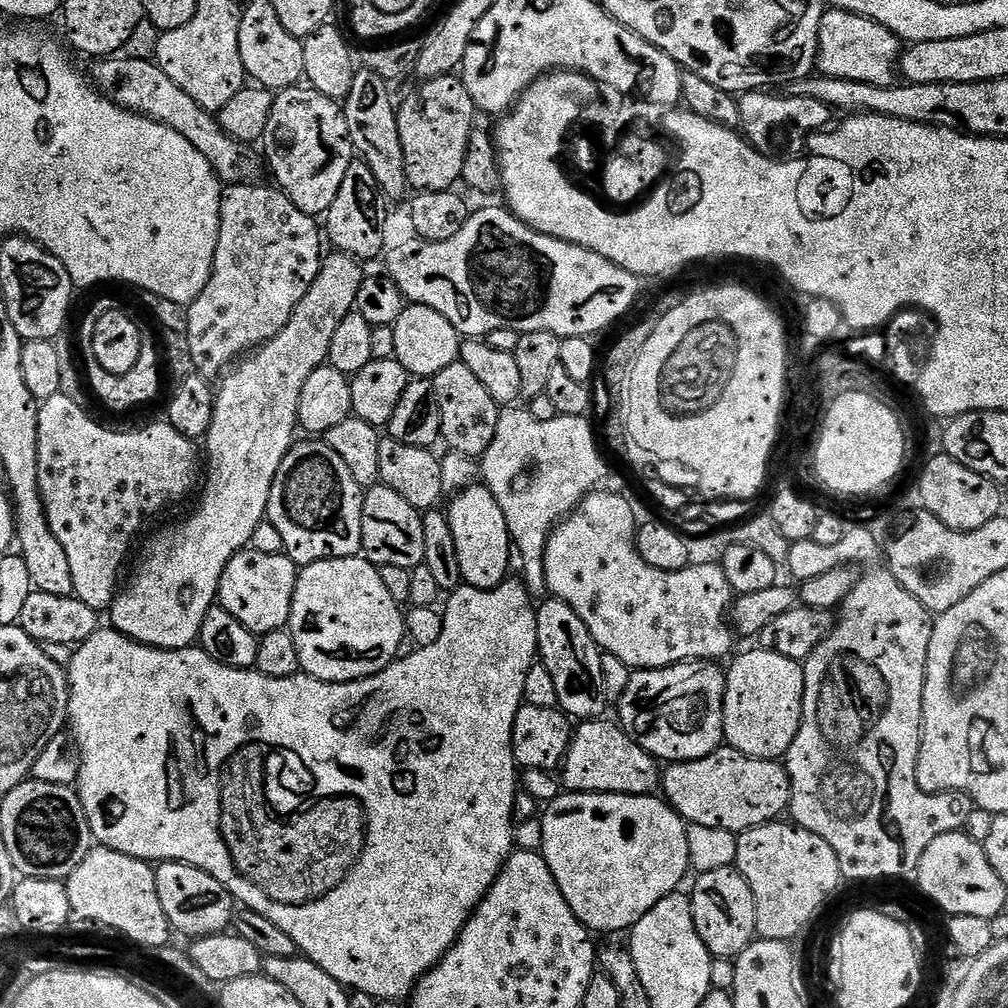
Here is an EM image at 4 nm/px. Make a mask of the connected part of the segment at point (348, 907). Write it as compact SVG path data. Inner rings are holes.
M508 578L508 579L505 579L505 581L504 581L504 583L503 583L503 584L500 584L500 585L499 585L499 586L498 586L498 587L496 587L496 588L470 588L470 587L467 587L467 586L460 586L460 589L458 589L458 590L457 590L457 592L456 592L456 593L454 593L454 594L453 594L453 596L452 596L452 597L450 597L450 598L449 598L449 600L448 600L448 605L446 605L446 604L447 604L447 600L446 600L446 603L445 603L445 604L444 604L444 605L443 605L443 608L442 608L442 615L443 615L443 617L444 617L444 625L443 625L443 626L442 626L442 635L441 635L441 636L439 636L439 637L438 637L438 642L434 642L434 646L426 646L426 647L425 647L425 648L417 648L417 650L416 650L416 652L415 652L415 653L414 653L414 654L411 654L411 655L410 655L410 658L406 658L406 659L405 659L405 660L393 660L393 661L392 661L392 663L391 663L391 664L389 664L389 665L388 665L388 667L387 667L387 668L383 668L383 669L382 669L382 670L381 670L381 671L380 671L380 672L379 672L379 673L378 673L378 674L374 674L374 675L373 675L373 676L367 676L367 677L366 677L366 678L362 678L362 679L361 679L361 680L351 680L351 681L350 681L350 683L349 683L349 684L327 684L327 682L326 682L326 681L325 681L325 680L316 680L316 679L315 679L315 678L313 678L313 676L309 676L309 675L307 675L307 674L301 674L301 675L299 675L299 676L291 676L291 677L290 677L290 678L266 678L266 677L265 677L265 676L264 676L264 675L263 675L263 674L261 674L261 672L258 672L258 671L255 671L255 670L249 670L249 669L246 669L246 668L231 668L231 667L230 667L230 666L222 666L222 662L214 662L214 658L210 658L210 657L209 657L209 656L208 656L208 655L207 655L207 654L205 654L205 653L204 653L204 649L203 649L203 648L201 648L201 647L199 647L199 646L189 646L189 647L186 647L186 648L154 648L154 647L151 647L151 646L149 646L149 645L146 645L146 644L137 644L137 643L136 643L136 641L135 641L135 640L133 640L133 639L131 639L131 638L129 638L129 637L126 637L126 636L123 636L123 634L121 634L121 632L117 632L117 631L115 631L115 630L107 630L107 631L108 631L108 632L104 632L104 630L98 630L98 631L96 631L96 633L95 633L95 634L93 634L93 636L92 636L92 637L90 637L90 638L89 638L89 640L85 640L85 641L84 641L84 643L83 643L83 644L81 644L81 645L79 645L79 647L77 647L77 648L76 648L76 649L75 649L75 651L73 651L73 652L76 652L76 653L74 653L74 654L73 654L73 656L72 656L72 661L70 661L70 662L69 662L69 660L68 660L68 661L67 661L67 664L66 664L66 671L67 671L67 678L68 678L68 688L69 688L69 704L68 704L68 717L67 717L67 727L68 727L68 728L69 728L69 729L70 729L70 735L71 735L71 737L72 737L72 739L73 739L73 740L75 740L75 742L76 742L76 748L77 748L77 750L79 750L79 751L80 751L80 766L81 766L81 770L80 770L80 779L79 779L79 781L78 781L78 791L79 791L79 794L80 794L80 801L81 801L81 802L82 802L82 810L86 810L86 818L87 818L87 819L88 819L88 821L89 821L89 822L90 822L90 830L91 830L91 831L92 831L92 839L93 839L93 841L95 841L95 843L96 843L96 844L97 844L97 845L99 845L99 847L102 847L102 848L109 848L109 849L110 849L110 850L118 850L118 851L119 851L119 852L121 852L121 853L122 853L122 854L130 854L130 855L131 855L131 856L133 856L133 857L134 857L134 858L138 858L138 859L139 859L139 860L147 860L147 861L149 861L149 862L171 862L171 863L174 863L174 864L189 864L189 865L190 865L190 866L194 866L194 867L195 867L195 868L197 868L197 869L198 869L198 870L202 870L202 871L203 871L203 872L205 872L205 873L206 873L206 874L210 874L210 875L211 875L211 876L213 876L213 878L215 878L215 879L216 879L216 880L217 880L217 881L218 881L218 882L222 882L222 886L226 886L226 890L227 890L227 891L228 891L228 893L230 893L230 895L231 895L231 896L232 896L232 899L233 899L233 901L235 901L235 903L236 903L236 904L237 904L237 905L240 905L240 904L245 904L245 906L246 906L246 907L248 907L248 908L249 908L249 910L250 910L250 911L252 911L252 912L257 912L257 914L258 914L258 915L260 915L260 916L261 916L261 918L262 918L262 919L264 919L264 920L269 920L269 922L270 922L270 923L272 923L272 924L273 924L273 926L274 926L274 927L276 927L276 928L277 928L277 930L278 930L278 931L280 931L280 932L281 932L281 934L282 934L282 935L284 935L284 936L289 936L289 938L290 938L290 939L292 939L292 940L293 940L293 942L294 942L294 943L296 943L296 944L297 944L297 946L298 946L298 947L300 947L300 948L297 948L297 949L299 949L299 951L300 951L300 952L301 952L301 953L303 953L303 955L305 955L305 956L307 956L307 957L308 957L308 959L309 959L309 960L312 960L312 961L314 961L314 963L315 963L315 964L317 964L317 965L318 965L318 966L322 966L322 970L326 970L326 974L330 974L330 978L334 978L334 979L335 979L335 980L337 980L337 982L339 982L339 984L342 984L342 985L344 985L344 987L345 987L345 988L347 988L347 989L349 989L349 990L355 990L355 988L357 988L357 990L358 990L358 991L360 991L360 992L365 992L365 994L366 994L366 995L368 995L368 996L376 996L376 997L375 997L375 999L376 999L376 1000L377 1000L377 1001L382 1001L382 1000L394 1000L394 1001L397 1001L397 1002L400 1002L400 1001L403 1001L403 1000L402 1000L402 998L403 998L403 996L404 996L404 999L405 999L405 997L407 997L407 996L408 996L408 995L409 995L409 993L411 993L411 991L412 991L412 989L413 989L413 988L415 988L415 986L416 986L416 984L417 984L417 982L419 982L419 981L420 981L420 979L422 979L422 978L423 978L423 976L424 976L424 975L425 975L425 974L426 974L426 973L428 973L428 971L429 971L429 970L431 970L431 968L432 968L432 967L433 967L433 966L434 966L434 965L436 965L436 964L437 964L437 962L438 962L438 961L439 961L439 960L440 960L440 959L442 959L442 958L443 958L443 957L444 957L444 955L445 955L445 954L446 954L446 953L448 953L448 952L449 952L449 951L450 951L450 950L451 950L451 949L452 949L452 945L453 945L453 944L455 944L455 943L456 943L456 939L457 939L457 938L458 938L458 937L459 937L459 936L460 936L460 931L462 931L462 929L463 929L463 928L464 928L464 927L465 927L465 926L466 926L466 922L467 922L467 921L468 921L468 918L469 918L469 916L471 916L471 914L472 914L472 911L474 911L474 909L476 909L476 907L477 907L477 906L478 906L478 905L479 905L479 904L480 904L480 902L481 902L481 900L483 900L483 899L484 899L484 897L485 897L485 896L487 896L487 895L488 895L488 891L489 891L489 890L490 890L490 886L491 886L491 885L492 885L492 883L494 883L494 881L495 881L495 880L496 880L496 879L497 879L497 878L498 878L498 874L499 874L499 873L500 873L500 872L501 872L501 870L502 870L502 869L504 869L504 864L505 864L505 863L506 863L506 862L507 862L507 861L508 861L508 858L509 858L509 856L511 856L511 855L512 855L512 853L513 853L513 851L514 851L514 823L513 823L513 824L512 824L512 816L513 816L513 820L514 820L514 813L515 813L515 812L516 812L516 811L517 811L517 808L518 808L518 791L517 791L517 792L516 792L516 772L517 772L517 773L518 773L518 765L517 765L517 762L516 762L516 759L515 759L515 758L514 758L514 754L513 754L513 753L512 753L512 727L513 727L513 726L514 726L514 718L515 718L515 717L516 717L516 715L517 715L517 714L518 714L518 710L519 710L519 709L520 709L520 708L521 708L521 707L522 707L522 705L523 705L523 704L524 704L524 687L525 687L525 686L526 686L526 674L527 674L527 673L528 673L528 672L529 672L529 670L530 670L530 669L532 669L532 666L533 666L533 663L534 663L534 661L535 661L535 660L536 660L536 659L537 659L537 656L538 656L538 649L537 649L537 647L536 647L536 608L535 608L535 607L534 607L534 600L533 600L533 597L531 597L531 596L529 596L529 595L528 595L528 589L527 589L527 587L525 587L525 585L524 585L524 584L523 584L523 583L521 583L521 581L520 581L520 580L519 580L519 579L516 579L516 580L517 580L517 581L516 581L516 580L512 580L512 579L513 579L513 578ZM227 800L232 800L232 824L228 824L228 820L227 820L227 816L228 816L228 812L227 812L227 810L226 810L226 809L224 809L224 803L226 803L226 802L227 802Z

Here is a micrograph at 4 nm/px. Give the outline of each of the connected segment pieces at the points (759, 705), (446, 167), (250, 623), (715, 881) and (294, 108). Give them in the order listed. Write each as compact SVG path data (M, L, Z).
M763 646L738 656L726 668L724 739L727 747L736 748L755 760L787 757L804 718L804 670L801 661L791 660Z
M459 75L436 76L423 81L417 92L399 101L398 138L402 138L402 158L408 188L416 192L446 192L462 180L462 166L478 109Z
M249 546L234 554L234 558L226 562L226 570L222 570L219 607L234 614L234 618L258 638L279 628L288 628L297 575L298 565L287 554L262 554Z
M735 867L723 868L722 870L710 870L701 872L695 877L696 885L690 891L692 901L692 913L694 914L694 926L698 930L698 938L706 946L706 950L713 957L735 958L742 950L746 950L757 939L756 934L756 899L746 882L746 878Z
M311 86L285 88L275 93L270 118L266 122L262 141L262 156L270 169L280 191L287 194L290 202L298 206L308 216L323 217L334 206L334 198L338 198L338 189L342 187L342 178L346 170L350 170L354 159L354 149L350 142L348 123L344 117L344 109L339 103L322 94L318 94Z

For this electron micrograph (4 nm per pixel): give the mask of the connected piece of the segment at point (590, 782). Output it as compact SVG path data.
M585 720L573 731L572 744L564 756L562 773L564 772L564 788L570 792L609 792L623 796L650 796L661 787L662 768L656 757L651 756L642 746L632 741L620 727L619 723L599 720Z

